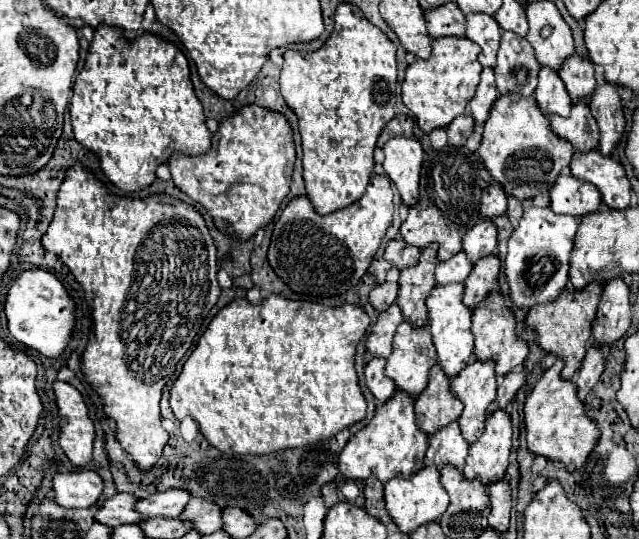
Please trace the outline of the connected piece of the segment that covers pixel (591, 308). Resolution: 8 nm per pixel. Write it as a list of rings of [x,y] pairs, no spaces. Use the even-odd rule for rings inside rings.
[[[595,282],[593,286],[593,302],[575,302],[575,288],[563,288],[563,294],[559,294],[559,298],[555,298],[555,302],[547,302],[547,304],[539,304],[535,308],[529,310],[527,314],[527,326],[537,330],[537,344],[547,350],[553,352],[557,356],[561,356],[565,360],[565,368],[561,372],[563,378],[571,378],[575,374],[575,370],[581,366],[581,360],[587,352],[587,344],[591,338],[591,326],[597,314],[597,306],[599,306],[599,298],[603,294],[601,284]]]

